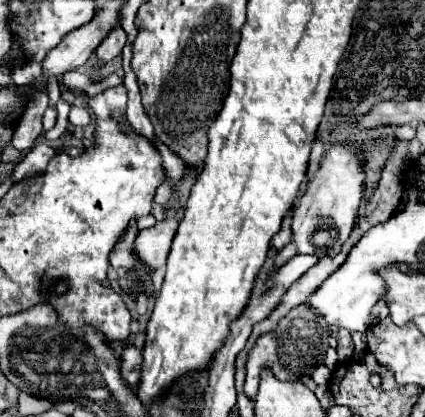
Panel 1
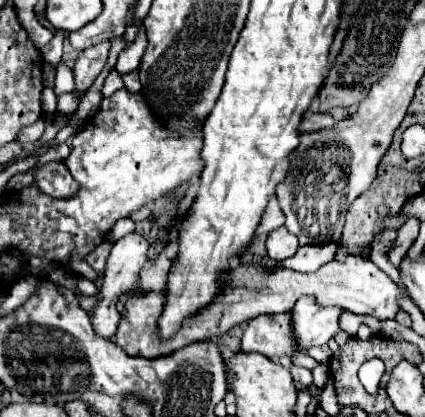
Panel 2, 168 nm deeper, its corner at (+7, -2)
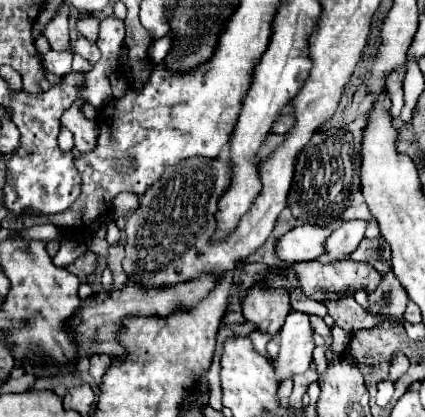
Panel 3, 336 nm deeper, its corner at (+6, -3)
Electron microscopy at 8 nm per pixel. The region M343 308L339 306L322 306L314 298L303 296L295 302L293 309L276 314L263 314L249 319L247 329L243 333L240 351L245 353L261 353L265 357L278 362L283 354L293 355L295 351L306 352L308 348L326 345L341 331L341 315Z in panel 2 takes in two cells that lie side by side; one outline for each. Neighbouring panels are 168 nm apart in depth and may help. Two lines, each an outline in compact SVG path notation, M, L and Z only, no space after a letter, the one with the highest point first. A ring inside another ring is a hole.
M303 296L295 302L292 311L294 338L297 338L298 351L326 345L341 331L343 308L322 306L314 298Z
M290 310L249 319L247 329L242 336L240 351L261 353L276 362L279 357L283 357L283 354L293 355L298 351Z

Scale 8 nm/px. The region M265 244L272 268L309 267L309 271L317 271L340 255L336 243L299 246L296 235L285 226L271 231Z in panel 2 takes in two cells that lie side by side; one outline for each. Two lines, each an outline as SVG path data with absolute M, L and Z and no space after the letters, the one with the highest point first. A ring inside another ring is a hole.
M285 226L271 231L265 244L270 263L281 262L284 259L293 257L297 252L297 248L300 247L296 235L292 235Z
M318 244L304 245L297 248L297 252L293 257L284 259L281 262L271 263L272 268L280 267L309 267L309 271L317 271L319 267L333 261L340 255L339 245L334 244Z

